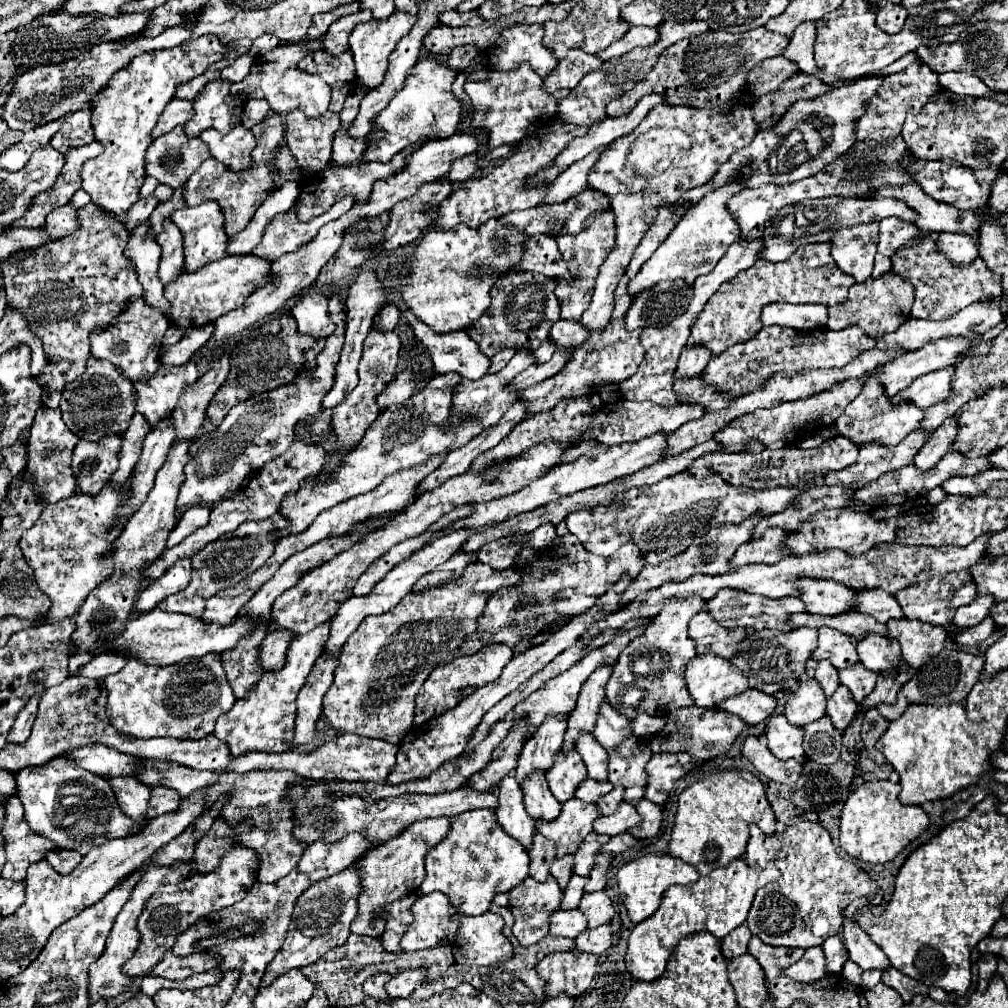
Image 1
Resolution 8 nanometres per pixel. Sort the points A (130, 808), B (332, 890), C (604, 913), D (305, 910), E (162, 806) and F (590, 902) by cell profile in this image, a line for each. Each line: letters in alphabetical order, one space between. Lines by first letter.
A
B D
C F
E

